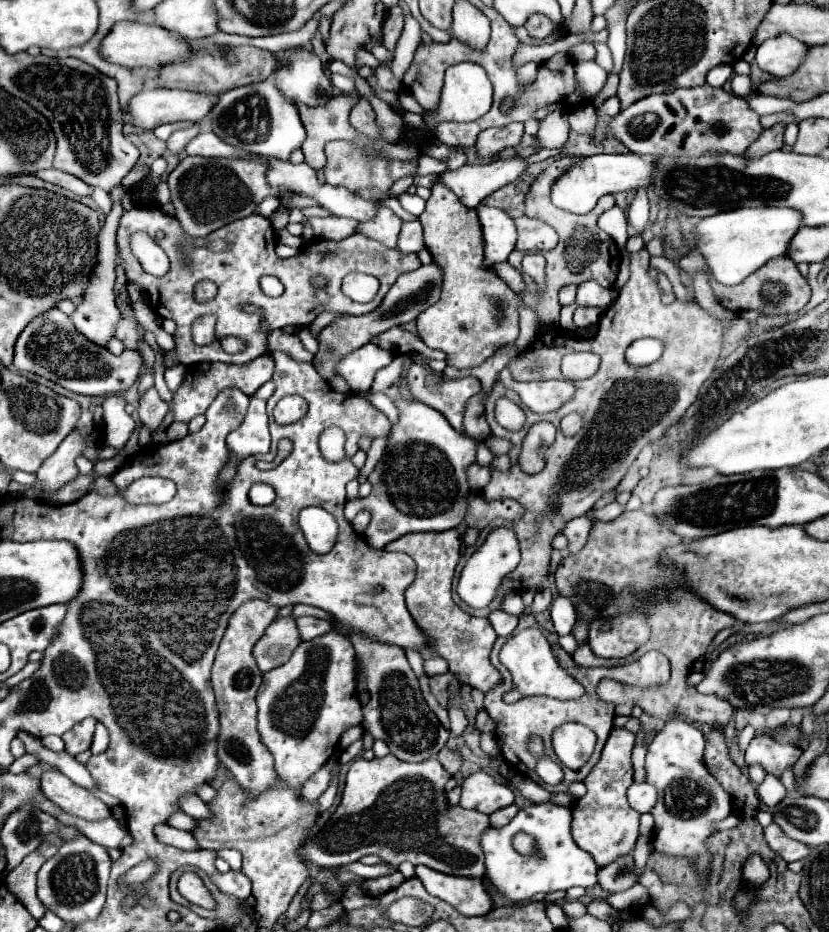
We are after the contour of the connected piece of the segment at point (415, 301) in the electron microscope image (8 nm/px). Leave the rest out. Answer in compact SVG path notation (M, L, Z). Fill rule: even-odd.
M431 262L427 266L421 266L417 270L401 274L397 278L395 286L387 292L383 302L373 312L361 314L361 316L351 316L351 314L339 316L323 332L319 332L319 336L317 336L319 352L317 352L315 360L323 362L323 364L313 364L315 370L321 374L323 380L329 382L337 374L335 366L339 364L339 358L345 358L349 352L365 346L377 334L381 334L381 332L385 332L385 330L389 330L393 326L401 326L401 324L407 324L411 320L415 320L423 310L427 310L429 306L433 306L439 300L441 286L443 286L443 270L435 262Z

